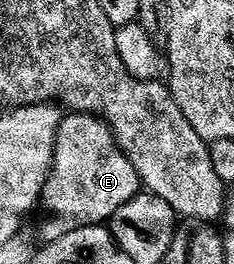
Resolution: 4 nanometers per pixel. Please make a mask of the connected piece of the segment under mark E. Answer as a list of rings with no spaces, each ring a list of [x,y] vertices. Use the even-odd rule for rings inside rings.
[[[64,113],[55,133],[51,170],[41,195],[42,209],[47,209],[51,218],[40,224],[38,233],[43,242],[52,242],[73,228],[106,223],[125,200],[140,190],[139,173],[106,121],[97,114]]]

